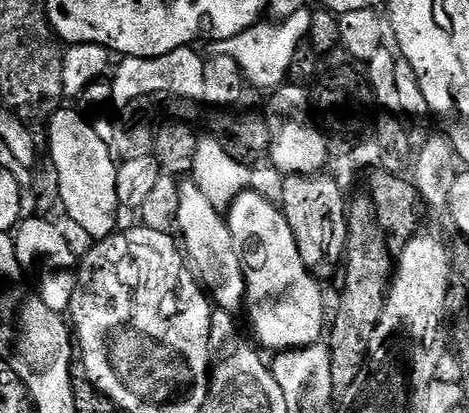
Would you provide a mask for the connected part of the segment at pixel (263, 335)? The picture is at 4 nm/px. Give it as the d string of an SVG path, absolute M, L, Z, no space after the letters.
M255 191L242 192L236 200L232 200L230 208L225 212L233 250L239 259L239 269L243 271L245 316L251 319L251 328L255 331L253 340L260 349L268 348L271 354L278 354L294 348L307 348L310 344L320 343L324 339L329 308L327 312L326 306L323 305L323 292L319 289L322 288L320 281L311 276L305 262L301 262L297 238L293 238L293 230L289 230L289 222L282 207L276 201L274 204L273 201L266 200L261 193Z

